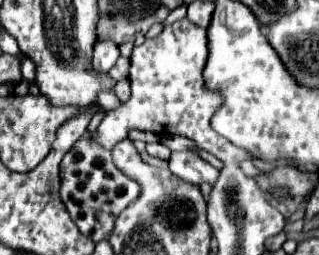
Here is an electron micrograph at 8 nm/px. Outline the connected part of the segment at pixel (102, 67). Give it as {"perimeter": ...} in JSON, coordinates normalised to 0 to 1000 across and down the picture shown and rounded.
{"perimeter":[[[301,169],[295,176],[295,224],[288,224],[288,263],[313,286],[339,286],[357,255],[364,231],[376,224],[376,192],[357,169]]]}

